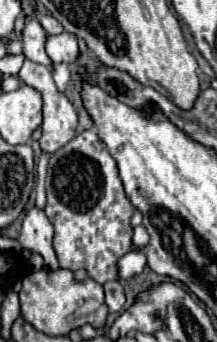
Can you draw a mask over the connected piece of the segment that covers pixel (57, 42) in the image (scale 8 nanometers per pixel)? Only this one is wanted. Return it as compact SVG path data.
M61 33L61 35L47 35L47 55L53 59L53 63L75 63L81 55L79 51L79 39L73 33Z

